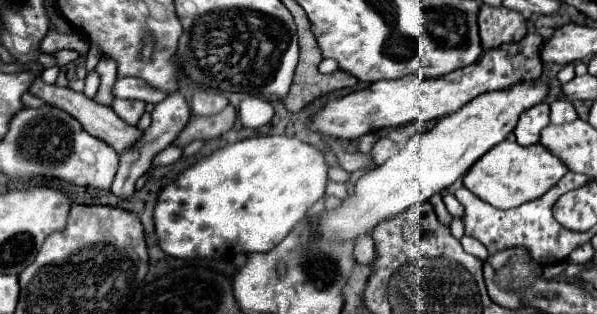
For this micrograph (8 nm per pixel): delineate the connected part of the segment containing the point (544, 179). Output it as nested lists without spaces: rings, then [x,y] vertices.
[[[505,140],[497,144],[497,148],[491,148],[469,168],[469,172],[463,176],[463,184],[477,198],[481,198],[483,202],[495,208],[515,208],[543,196],[565,174],[567,168],[559,162],[559,158],[549,154],[543,146],[535,144],[523,148],[513,140]]]

